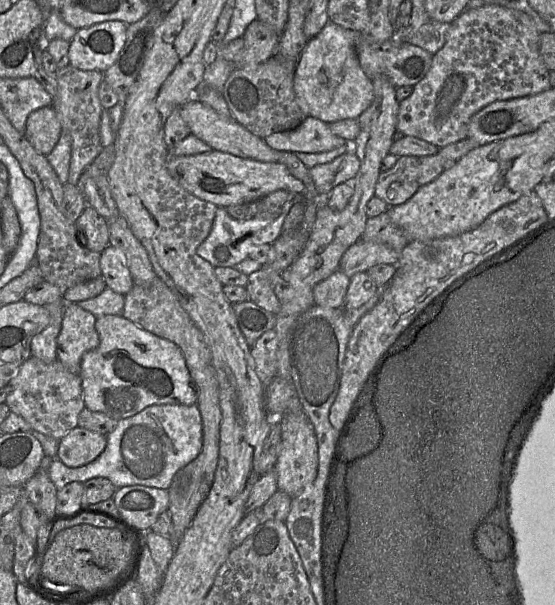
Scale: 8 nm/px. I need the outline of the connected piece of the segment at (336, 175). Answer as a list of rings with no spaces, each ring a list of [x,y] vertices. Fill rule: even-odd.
[[[348,152],[325,164],[319,164],[309,169],[311,179],[315,181],[315,191],[318,194],[329,194],[338,184],[351,182],[357,175],[360,161],[353,152]]]

